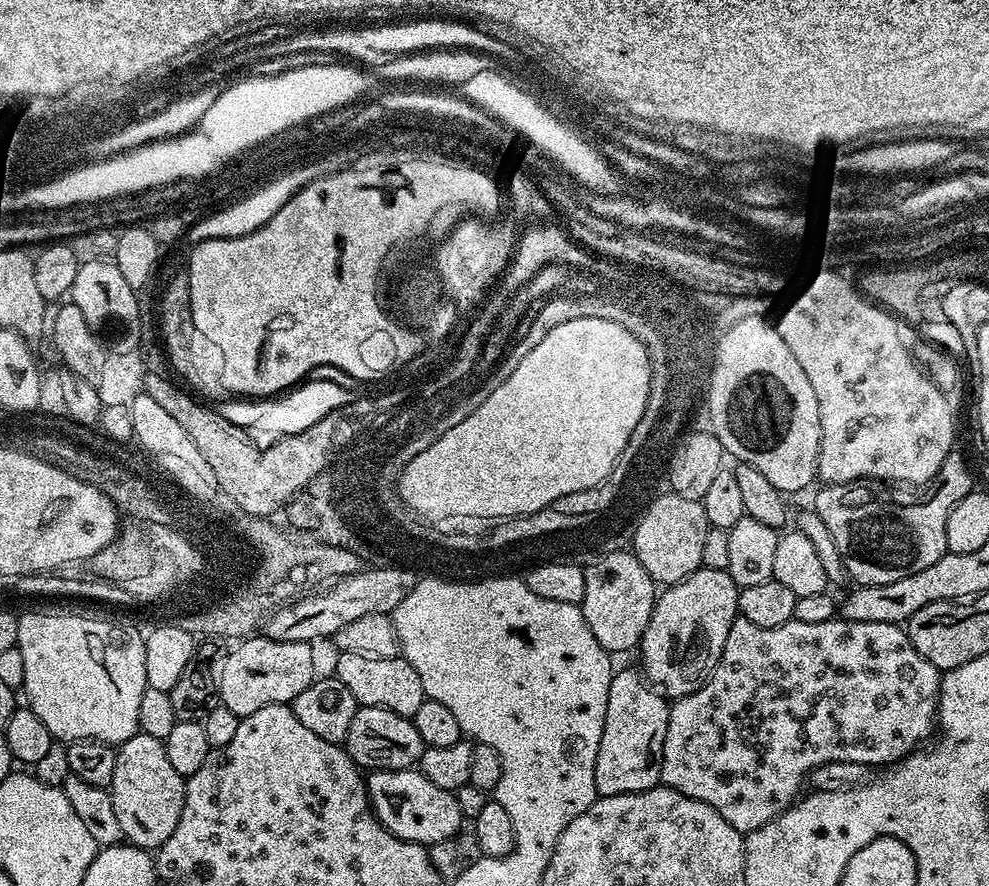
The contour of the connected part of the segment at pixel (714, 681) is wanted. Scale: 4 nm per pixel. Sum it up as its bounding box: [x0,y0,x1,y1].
[660,618,941,834]

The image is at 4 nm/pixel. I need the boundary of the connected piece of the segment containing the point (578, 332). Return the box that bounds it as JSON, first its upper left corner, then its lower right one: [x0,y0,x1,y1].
[404,318,650,517]

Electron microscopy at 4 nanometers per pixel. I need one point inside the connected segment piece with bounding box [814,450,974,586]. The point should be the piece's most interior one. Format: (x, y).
(880, 541)

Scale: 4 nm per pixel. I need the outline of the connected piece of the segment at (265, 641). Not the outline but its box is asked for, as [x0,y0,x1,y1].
[219,634,315,716]

